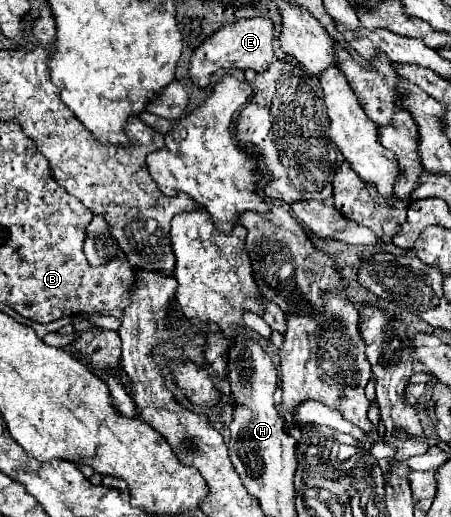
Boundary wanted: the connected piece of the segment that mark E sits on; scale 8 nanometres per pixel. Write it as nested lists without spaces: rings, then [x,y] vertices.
[[[248,18],[248,20],[238,20],[238,22],[222,26],[194,50],[194,54],[190,58],[190,70],[188,70],[190,80],[198,88],[208,88],[210,76],[220,70],[232,70],[232,68],[238,68],[238,70],[252,68],[254,72],[266,70],[268,64],[274,60],[272,30],[274,30],[274,26],[268,18]]]

